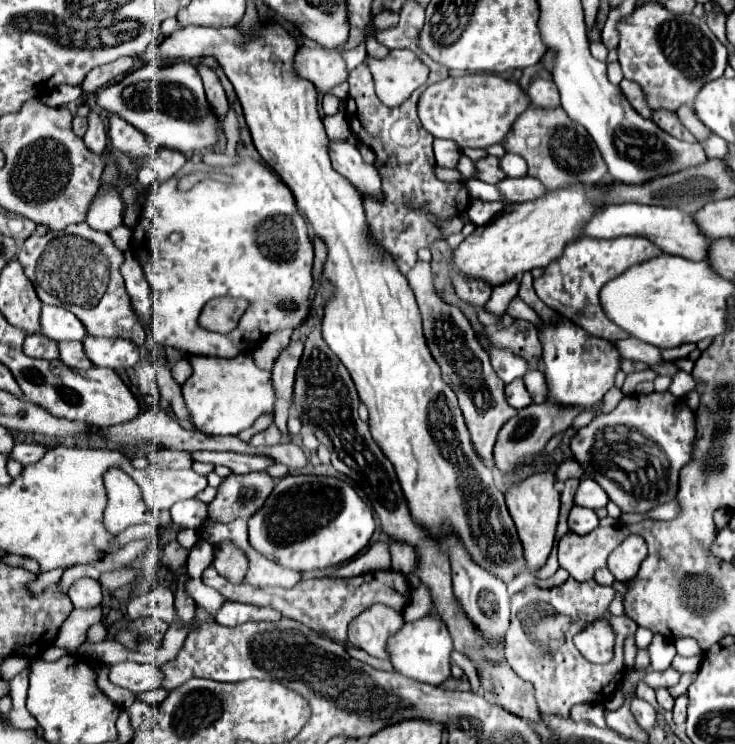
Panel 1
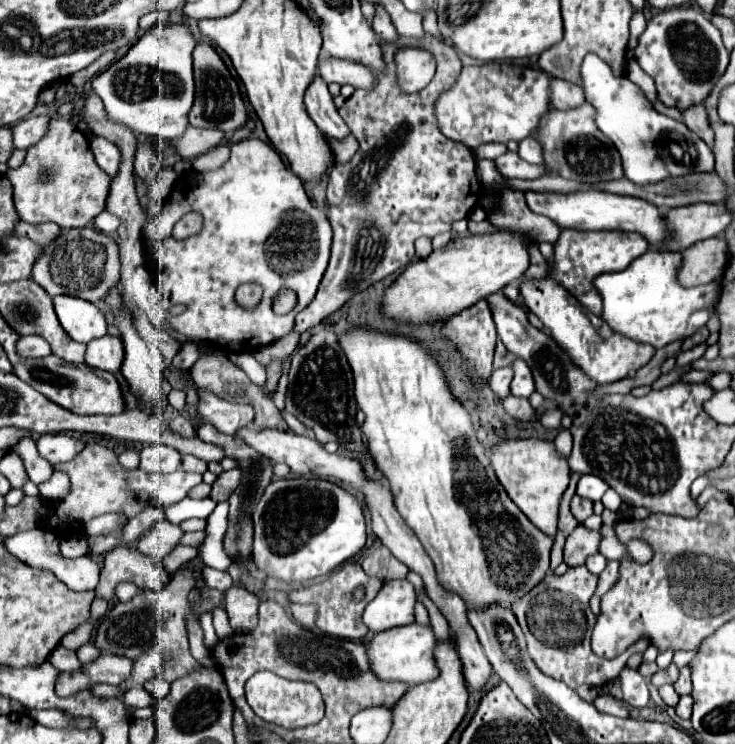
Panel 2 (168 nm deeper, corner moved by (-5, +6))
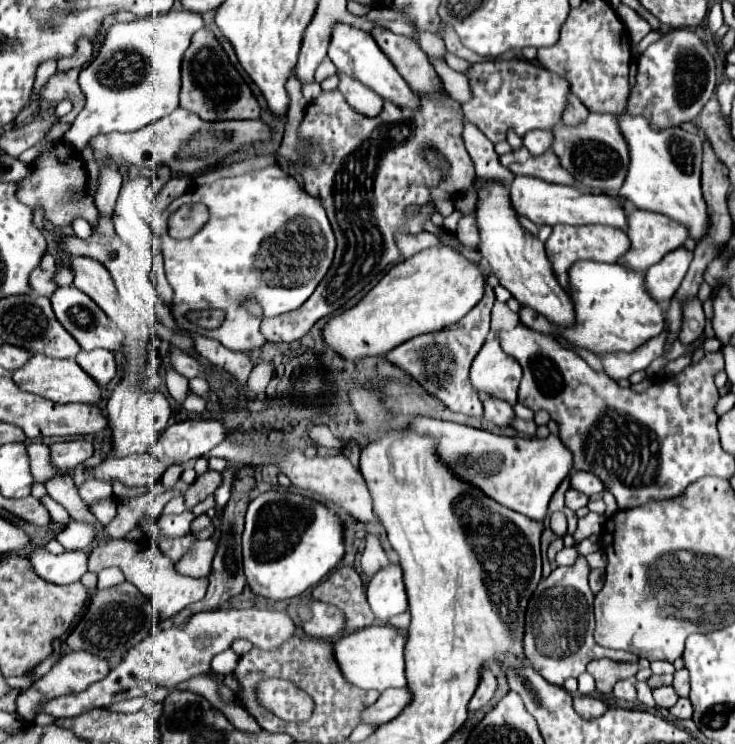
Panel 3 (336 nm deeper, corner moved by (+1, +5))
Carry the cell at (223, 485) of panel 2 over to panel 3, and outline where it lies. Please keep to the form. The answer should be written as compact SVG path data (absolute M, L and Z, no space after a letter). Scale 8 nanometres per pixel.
M208 469L208 471L202 473L202 475L198 475L198 479L196 479L196 481L186 489L186 493L184 493L184 497L186 497L186 509L192 509L192 507L198 505L206 495L214 493L216 487L220 485L220 481L222 481L220 473L218 473L218 471L212 471L212 469Z

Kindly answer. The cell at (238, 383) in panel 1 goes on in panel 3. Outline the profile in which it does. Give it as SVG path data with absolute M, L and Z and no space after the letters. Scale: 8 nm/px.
M186 419L170 425L158 439L158 443L150 449L158 457L158 461L170 465L182 465L196 461L206 455L218 443L222 443L226 427L220 421L202 421L202 419Z

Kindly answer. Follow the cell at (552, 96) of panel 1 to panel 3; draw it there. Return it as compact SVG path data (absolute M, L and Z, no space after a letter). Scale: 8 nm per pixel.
M570 95L568 105L566 105L566 109L564 109L564 115L562 115L562 123L570 125L570 127L576 127L578 123L582 123L582 119L586 119L588 113L590 113L590 111L580 103L580 99L574 97L574 95Z

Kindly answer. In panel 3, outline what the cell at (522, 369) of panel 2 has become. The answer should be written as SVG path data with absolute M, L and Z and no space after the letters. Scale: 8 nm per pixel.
M490 337L470 367L470 383L480 395L494 395L516 405L522 367L506 355L498 337Z

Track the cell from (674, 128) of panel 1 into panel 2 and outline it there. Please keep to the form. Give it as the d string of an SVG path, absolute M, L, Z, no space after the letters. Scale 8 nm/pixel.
M702 104L700 106L690 106L688 110L682 110L682 122L712 148L714 134L712 134L712 128L708 126L708 118L706 118L706 112L704 112Z

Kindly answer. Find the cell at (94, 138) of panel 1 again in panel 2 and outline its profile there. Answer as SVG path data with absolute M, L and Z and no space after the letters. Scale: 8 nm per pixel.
M96 134L90 138L90 150L92 150L98 166L104 172L108 172L110 176L116 176L118 166L120 166L120 150L112 142L108 142L106 138L96 136Z

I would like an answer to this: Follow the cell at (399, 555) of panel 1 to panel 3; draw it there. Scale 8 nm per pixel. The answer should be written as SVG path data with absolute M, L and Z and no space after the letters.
M484 669L484 673L482 673L482 681L480 681L480 685L478 685L478 691L476 691L474 697L470 699L468 709L470 709L470 711L478 711L478 709L482 709L482 707L494 697L496 687L498 687L496 677L492 675L490 669Z

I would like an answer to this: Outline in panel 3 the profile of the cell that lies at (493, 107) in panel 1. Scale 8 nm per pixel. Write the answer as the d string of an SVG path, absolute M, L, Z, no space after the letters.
M494 59L482 61L468 69L470 87L474 99L462 107L466 119L474 123L492 143L504 141L508 129L514 129L518 137L524 137L532 129L552 129L560 123L566 99L570 95L570 83L540 65L526 59Z

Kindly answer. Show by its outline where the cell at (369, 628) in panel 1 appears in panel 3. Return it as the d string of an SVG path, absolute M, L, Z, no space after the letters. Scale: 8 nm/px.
M386 565L372 575L366 587L368 605L376 619L388 621L390 617L408 609L408 597L404 589L402 569L398 565Z

